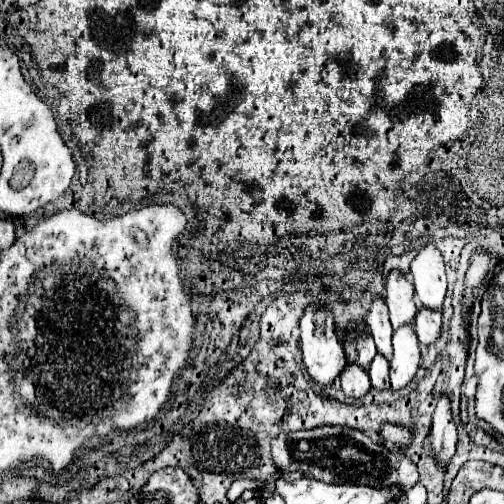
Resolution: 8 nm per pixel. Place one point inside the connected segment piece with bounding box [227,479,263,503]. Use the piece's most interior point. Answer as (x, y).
(237, 487)

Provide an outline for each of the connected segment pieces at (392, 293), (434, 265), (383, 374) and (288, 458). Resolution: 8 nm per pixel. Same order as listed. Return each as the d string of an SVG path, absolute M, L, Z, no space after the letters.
M390 271L386 277L386 305L394 329L400 325L410 325L414 321L414 315L418 311L414 289L408 277L400 271Z
M424 245L410 263L410 275L418 301L428 309L442 309L446 295L446 273L442 253L436 245Z
M376 353L376 357L368 365L368 373L370 373L370 381L372 381L374 389L390 389L388 361L380 353Z
M324 425L316 429L302 429L294 433L280 433L272 439L272 461L280 471L302 471L324 483L354 483L386 487L400 483L408 491L418 481L418 467L402 453L390 451L374 443L358 429Z

